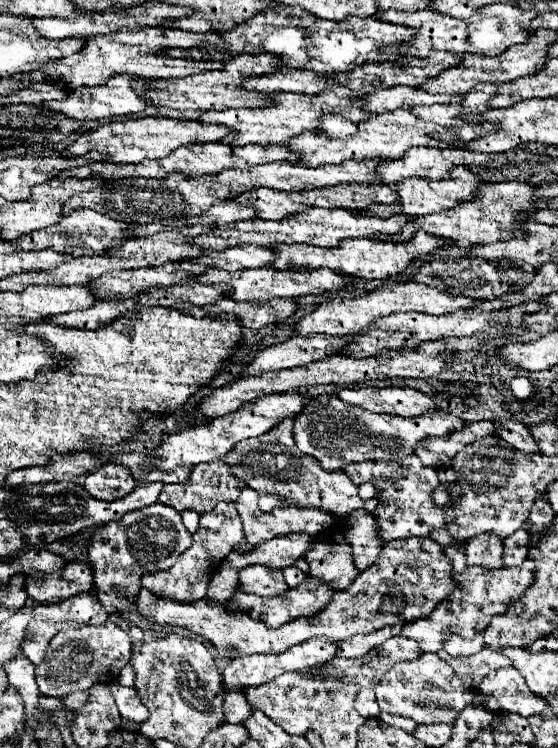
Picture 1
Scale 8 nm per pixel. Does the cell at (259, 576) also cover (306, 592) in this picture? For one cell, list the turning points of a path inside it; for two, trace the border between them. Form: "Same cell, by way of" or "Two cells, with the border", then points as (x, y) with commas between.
Two cells, with the border (238, 590), (250, 594), (257, 594), (258, 596), (270, 597), (281, 595), (281, 593), (284, 593), (286, 590), (288, 590), (289, 587)

